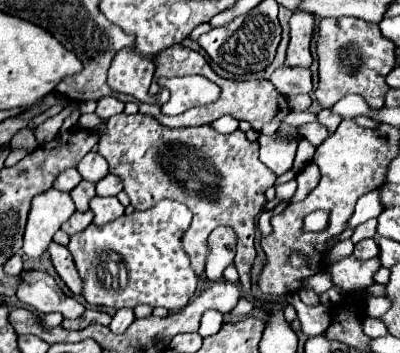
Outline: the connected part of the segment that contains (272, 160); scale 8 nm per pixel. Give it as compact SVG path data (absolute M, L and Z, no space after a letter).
M261 135L259 137L261 145L261 163L267 165L277 177L287 173L293 167L295 159L295 141L275 141L275 135Z

